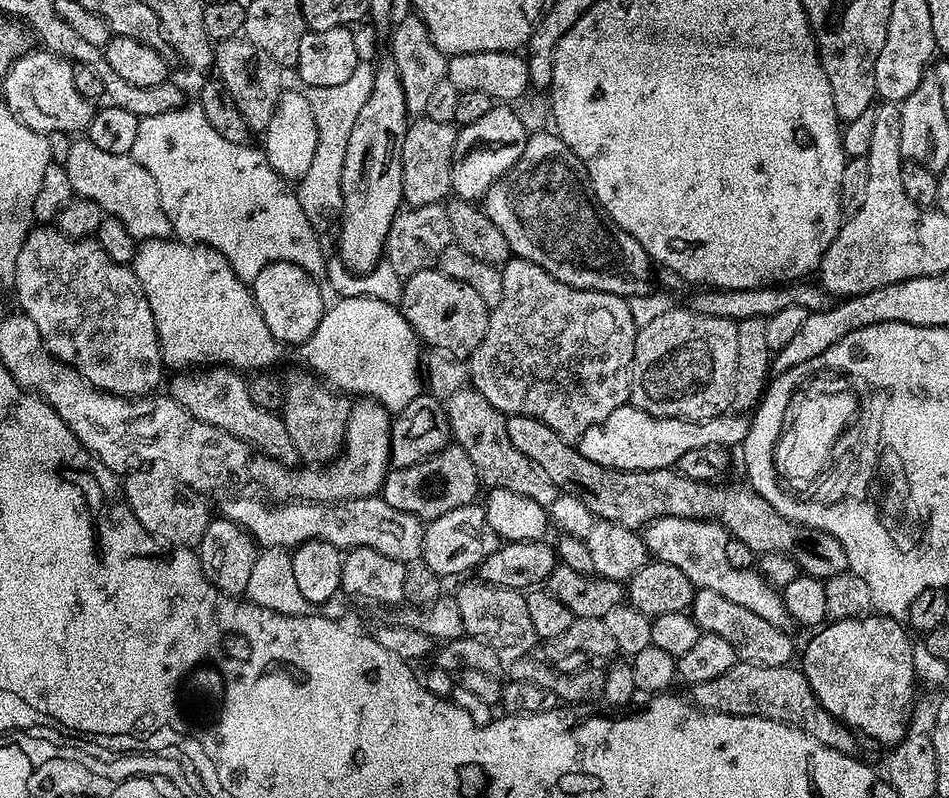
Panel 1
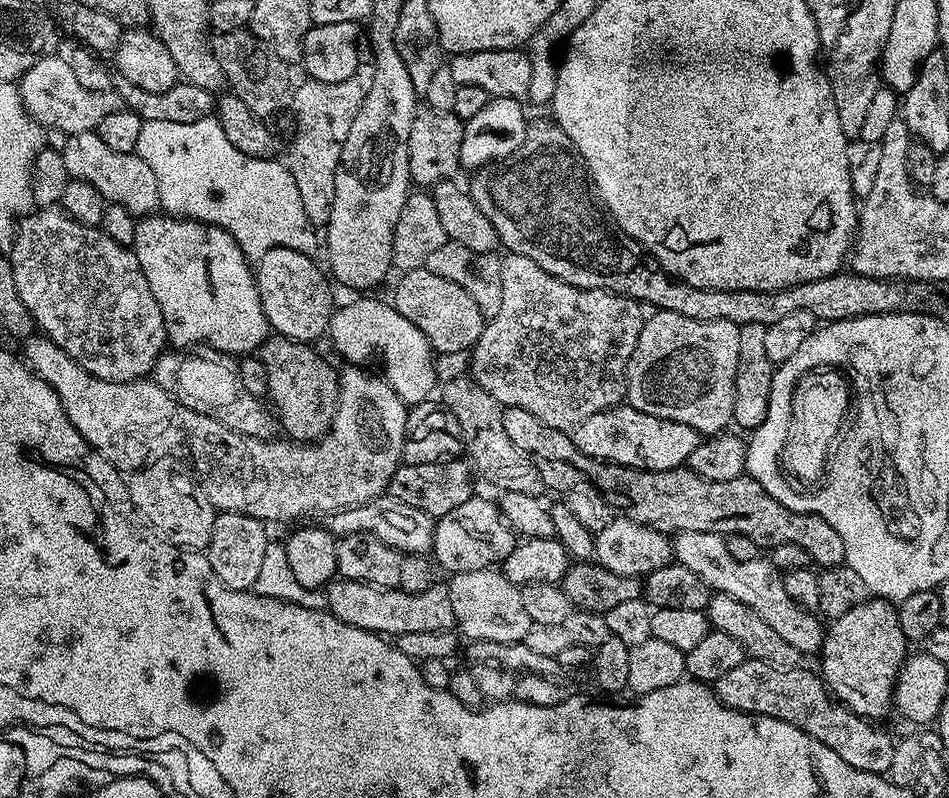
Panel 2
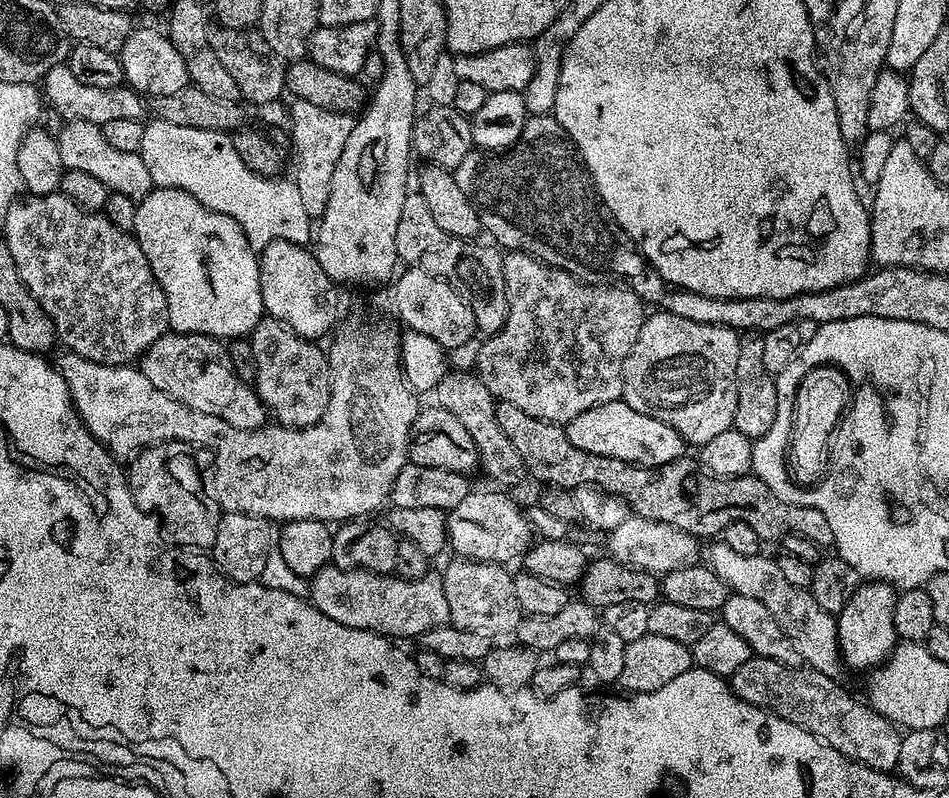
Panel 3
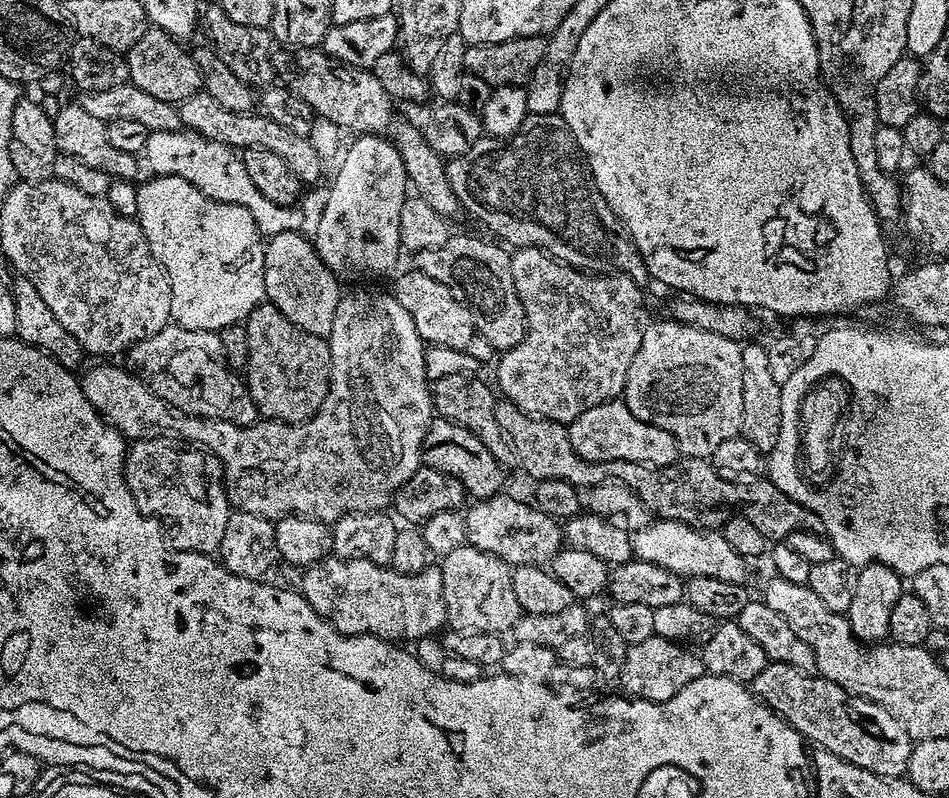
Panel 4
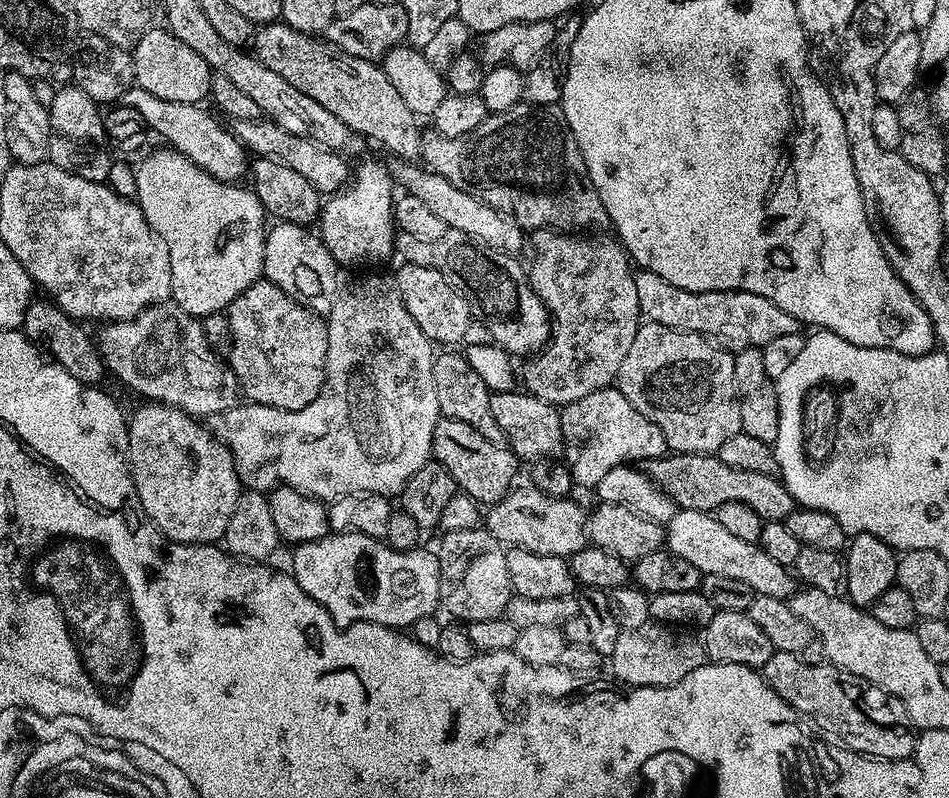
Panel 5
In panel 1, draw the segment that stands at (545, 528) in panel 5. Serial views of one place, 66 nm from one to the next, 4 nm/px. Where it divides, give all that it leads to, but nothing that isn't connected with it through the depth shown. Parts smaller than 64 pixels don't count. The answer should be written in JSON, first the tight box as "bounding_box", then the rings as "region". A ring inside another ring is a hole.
{"bounding_box":[422,502,502,578],"region":[[[473,502],[467,504],[466,506],[458,506],[458,510],[450,510],[450,514],[442,514],[438,518],[434,518],[433,520],[427,521],[426,527],[424,529],[424,550],[422,553],[422,563],[424,567],[429,568],[434,574],[438,574],[442,578],[448,578],[448,576],[460,576],[463,577],[465,574],[463,572],[468,572],[471,570],[479,569],[480,563],[484,561],[490,554],[494,554],[494,550],[500,547],[502,541],[499,536],[497,536],[496,532],[490,526],[490,522],[486,518],[486,514],[484,513],[483,507],[479,503]]]}

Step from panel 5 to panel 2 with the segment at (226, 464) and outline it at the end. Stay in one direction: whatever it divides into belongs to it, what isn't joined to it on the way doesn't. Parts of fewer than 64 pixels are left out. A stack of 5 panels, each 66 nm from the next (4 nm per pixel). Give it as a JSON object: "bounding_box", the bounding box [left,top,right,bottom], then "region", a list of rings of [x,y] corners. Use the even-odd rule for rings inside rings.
{"bounding_box":[126,463,217,550],"region":[[[149,463],[127,477],[126,483],[132,504],[167,543],[193,550],[207,549],[210,534],[214,534],[217,509],[205,498],[193,477],[191,480],[184,472],[171,472],[164,464],[167,463]]]}

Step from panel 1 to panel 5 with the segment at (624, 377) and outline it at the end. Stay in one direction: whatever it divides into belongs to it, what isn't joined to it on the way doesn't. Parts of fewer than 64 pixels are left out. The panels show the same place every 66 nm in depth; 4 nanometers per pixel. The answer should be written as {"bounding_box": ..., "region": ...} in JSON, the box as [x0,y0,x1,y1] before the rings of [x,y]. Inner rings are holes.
{"bounding_box":[522,234,642,406],"region":[[[540,234],[537,235],[540,236],[536,240],[536,253],[532,256],[532,265],[527,265],[526,268],[526,275],[528,278],[528,285],[533,288],[534,291],[536,291],[536,296],[538,299],[542,301],[544,304],[544,307],[548,309],[548,314],[550,317],[550,323],[552,326],[552,334],[548,337],[548,343],[544,345],[544,351],[539,353],[535,358],[529,359],[527,361],[528,364],[524,368],[522,368],[522,380],[524,376],[524,384],[522,384],[523,391],[526,391],[531,396],[537,396],[542,400],[542,402],[546,402],[547,404],[554,404],[557,406],[563,406],[565,404],[573,404],[574,402],[578,402],[582,398],[586,398],[588,394],[594,394],[594,390],[602,390],[603,388],[609,387],[619,377],[620,374],[620,367],[622,366],[622,362],[626,358],[626,353],[629,352],[630,346],[632,343],[634,343],[634,334],[638,334],[638,330],[640,329],[640,325],[642,323],[642,317],[640,314],[640,307],[638,306],[638,286],[636,285],[636,277],[634,275],[633,269],[630,267],[630,257],[627,252],[624,251],[624,245],[617,242],[615,239],[612,240],[580,240],[584,238],[577,238],[575,235],[572,234]]]}

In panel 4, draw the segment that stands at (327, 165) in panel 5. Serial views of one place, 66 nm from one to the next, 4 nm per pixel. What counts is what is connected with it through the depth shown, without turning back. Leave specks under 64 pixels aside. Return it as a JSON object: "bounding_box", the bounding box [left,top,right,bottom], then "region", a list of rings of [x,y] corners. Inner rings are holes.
{"bounding_box":[178,91,320,185],"region":[[[206,91],[196,92],[195,95],[180,101],[178,105],[180,123],[185,129],[205,140],[213,140],[219,144],[227,144],[233,150],[246,148],[261,148],[268,150],[270,154],[276,154],[290,166],[290,170],[296,175],[297,180],[305,185],[312,184],[320,176],[320,158],[318,150],[311,139],[308,140],[296,130],[290,130],[270,117],[252,112],[231,112],[222,110],[214,98]]]}

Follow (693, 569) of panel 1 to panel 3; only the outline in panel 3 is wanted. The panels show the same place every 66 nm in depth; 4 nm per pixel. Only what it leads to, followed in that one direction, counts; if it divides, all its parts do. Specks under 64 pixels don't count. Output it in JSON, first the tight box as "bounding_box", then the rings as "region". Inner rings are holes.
{"bounding_box":[707,542,841,674],"region":[[[712,542],[708,548],[707,567],[714,570],[714,574],[718,574],[718,578],[722,578],[722,582],[726,582],[729,589],[735,595],[745,596],[746,598],[754,598],[757,602],[762,602],[762,606],[766,606],[766,610],[770,610],[772,621],[775,622],[777,629],[786,639],[792,643],[792,648],[801,656],[805,665],[811,666],[820,672],[829,674],[835,673],[836,660],[841,659],[840,646],[836,638],[836,616],[833,613],[822,610],[822,606],[818,606],[818,602],[814,602],[811,591],[798,586],[790,586],[790,582],[786,582],[786,578],[782,578],[782,574],[778,570],[775,559],[770,555],[759,554],[756,556],[743,557],[735,550],[730,550],[730,546],[723,542]]]}

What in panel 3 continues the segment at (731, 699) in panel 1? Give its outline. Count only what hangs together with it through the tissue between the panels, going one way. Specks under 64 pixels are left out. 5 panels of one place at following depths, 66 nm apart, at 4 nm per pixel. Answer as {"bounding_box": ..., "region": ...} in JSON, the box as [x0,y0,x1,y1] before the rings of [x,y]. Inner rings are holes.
{"bounding_box":[730,654,902,773],"region":[[[753,654],[749,660],[742,662],[742,666],[738,666],[738,670],[734,670],[734,674],[730,677],[730,687],[735,696],[759,708],[767,708],[768,711],[775,712],[776,715],[802,726],[810,734],[814,734],[834,750],[838,750],[858,764],[886,773],[891,773],[896,768],[902,732],[891,720],[886,719],[883,712],[876,711],[861,697],[860,701],[858,697],[851,696],[838,681],[832,680],[836,678],[827,672],[820,672],[811,666],[787,668],[786,665],[779,664],[768,656],[760,655],[764,654]]]}

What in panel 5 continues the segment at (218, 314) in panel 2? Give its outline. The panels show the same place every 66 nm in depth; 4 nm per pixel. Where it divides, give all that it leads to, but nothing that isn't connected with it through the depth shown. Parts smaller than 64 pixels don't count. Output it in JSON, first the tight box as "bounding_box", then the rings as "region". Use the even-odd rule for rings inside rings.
{"bounding_box":[135,151,266,318],"region":[[[153,151],[143,161],[144,169],[141,167],[138,172],[138,194],[135,201],[143,208],[146,222],[152,225],[168,247],[174,281],[172,300],[182,306],[186,314],[207,318],[230,309],[252,284],[261,279],[264,270],[266,213],[256,193],[247,187],[215,180],[181,152],[164,151],[168,152]]]}

